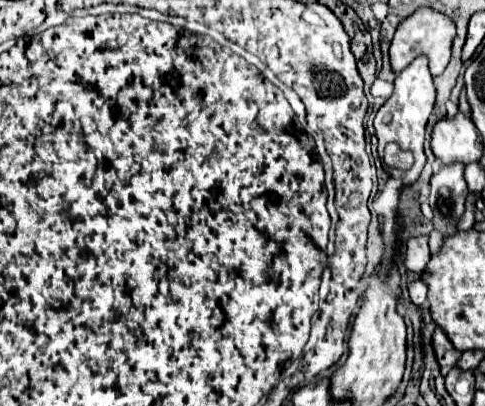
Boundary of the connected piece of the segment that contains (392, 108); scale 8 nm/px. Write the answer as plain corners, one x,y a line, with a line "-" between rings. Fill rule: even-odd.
419,56
415,62
411,62
403,72
397,74
395,78
395,90
391,94
391,98
379,108
377,116
375,116
375,132
377,132
377,140
379,140
379,156
383,158
383,148
389,142
397,142
401,150
409,150
415,156
415,164
411,170
401,172
401,170
389,170
387,174
391,178
397,178
403,182
403,186
411,186
423,166
425,166
425,152
423,152
423,142
425,142
425,124
429,114
433,112
433,104
435,104
435,86
433,86
433,78
431,72
427,68
427,58

